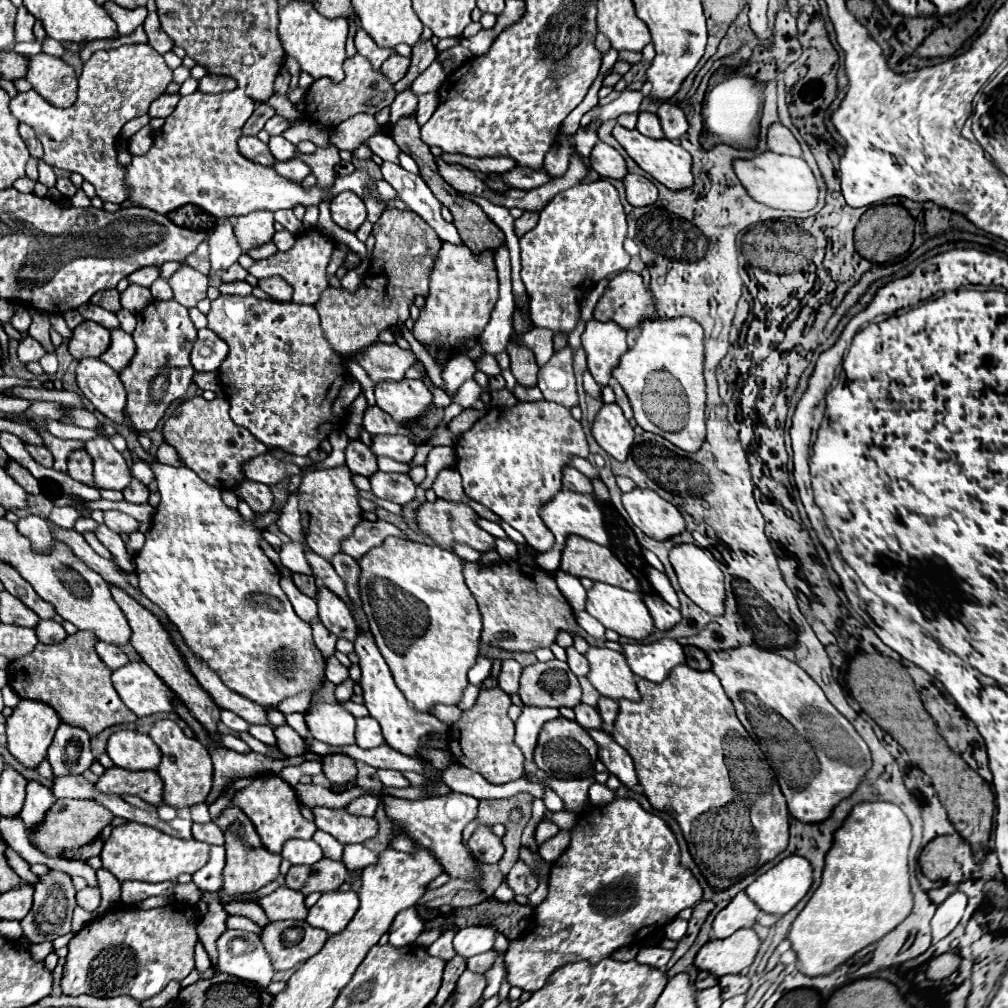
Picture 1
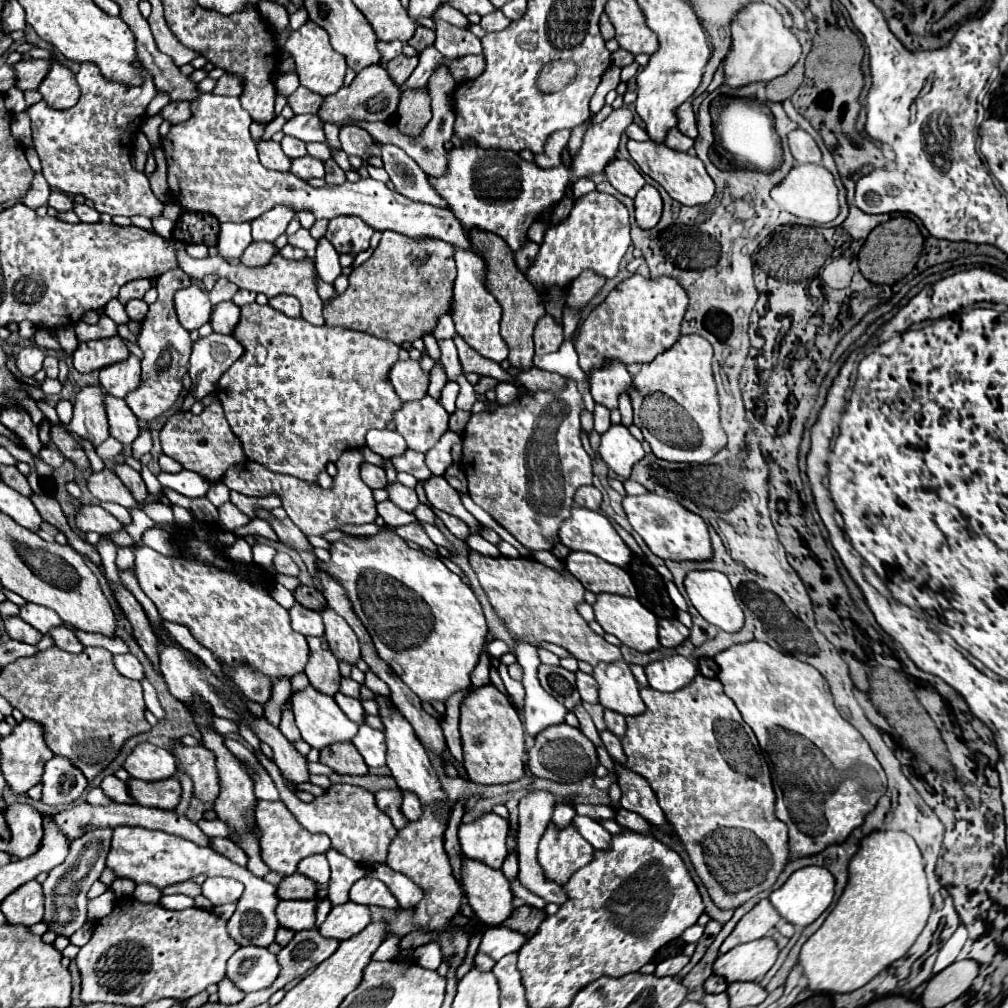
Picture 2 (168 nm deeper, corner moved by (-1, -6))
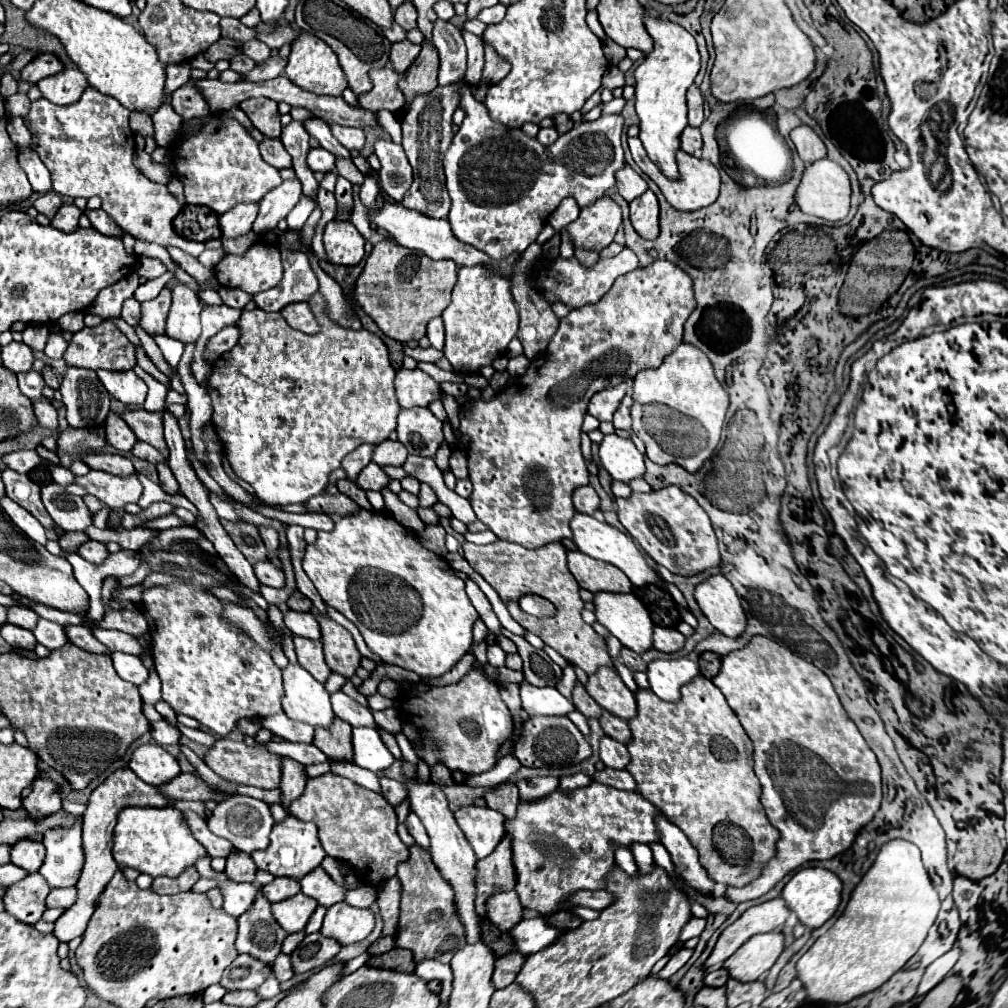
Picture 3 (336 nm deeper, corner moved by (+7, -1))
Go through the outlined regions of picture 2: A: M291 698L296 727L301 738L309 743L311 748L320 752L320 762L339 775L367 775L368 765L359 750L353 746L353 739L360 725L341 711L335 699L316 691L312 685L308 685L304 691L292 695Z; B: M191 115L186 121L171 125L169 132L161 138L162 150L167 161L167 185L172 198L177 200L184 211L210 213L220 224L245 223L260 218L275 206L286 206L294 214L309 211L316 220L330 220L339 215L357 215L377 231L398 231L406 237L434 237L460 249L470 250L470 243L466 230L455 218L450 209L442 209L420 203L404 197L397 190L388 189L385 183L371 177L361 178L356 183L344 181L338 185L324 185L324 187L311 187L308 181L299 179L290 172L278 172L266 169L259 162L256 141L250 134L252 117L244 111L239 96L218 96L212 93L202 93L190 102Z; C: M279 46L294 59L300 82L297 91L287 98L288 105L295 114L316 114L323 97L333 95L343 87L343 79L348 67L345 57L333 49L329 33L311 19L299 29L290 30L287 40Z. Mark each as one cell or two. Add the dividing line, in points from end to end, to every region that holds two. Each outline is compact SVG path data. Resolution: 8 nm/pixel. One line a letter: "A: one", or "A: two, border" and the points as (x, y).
A: two, border (352, 742), (335, 742), (319, 751)
B: one
C: two, border (300, 86), (306, 86), (322, 97)

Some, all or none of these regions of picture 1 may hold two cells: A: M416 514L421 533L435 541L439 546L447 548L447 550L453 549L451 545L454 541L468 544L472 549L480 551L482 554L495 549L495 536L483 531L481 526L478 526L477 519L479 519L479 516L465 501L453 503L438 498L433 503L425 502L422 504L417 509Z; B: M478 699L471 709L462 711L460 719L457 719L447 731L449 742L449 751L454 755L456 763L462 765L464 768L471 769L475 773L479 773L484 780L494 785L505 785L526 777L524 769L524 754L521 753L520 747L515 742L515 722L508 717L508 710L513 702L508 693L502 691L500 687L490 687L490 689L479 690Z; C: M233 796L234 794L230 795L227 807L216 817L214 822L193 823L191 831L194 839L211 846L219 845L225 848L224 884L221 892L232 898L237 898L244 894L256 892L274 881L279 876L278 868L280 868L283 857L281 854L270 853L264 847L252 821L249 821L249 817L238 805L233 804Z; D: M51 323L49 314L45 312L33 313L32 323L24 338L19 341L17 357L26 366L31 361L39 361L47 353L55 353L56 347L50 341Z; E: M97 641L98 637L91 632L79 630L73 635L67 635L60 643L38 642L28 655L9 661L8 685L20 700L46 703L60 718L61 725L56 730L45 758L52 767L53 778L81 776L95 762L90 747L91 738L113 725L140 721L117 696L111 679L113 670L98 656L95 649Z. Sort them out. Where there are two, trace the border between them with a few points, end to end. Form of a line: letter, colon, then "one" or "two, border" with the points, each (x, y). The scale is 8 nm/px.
A: one
B: one
C: two, border (214, 822), (223, 833), (224, 845)
D: two, border (25, 334), (35, 338), (46, 353)
E: two, border (61, 724), (79, 726), (91, 737)

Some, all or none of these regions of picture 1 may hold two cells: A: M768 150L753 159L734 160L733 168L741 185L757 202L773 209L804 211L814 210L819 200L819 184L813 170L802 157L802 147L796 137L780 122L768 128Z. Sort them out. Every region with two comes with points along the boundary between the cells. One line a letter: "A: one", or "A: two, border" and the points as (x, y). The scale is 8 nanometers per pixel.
A: two, border (768, 150), (780, 154), (801, 156)

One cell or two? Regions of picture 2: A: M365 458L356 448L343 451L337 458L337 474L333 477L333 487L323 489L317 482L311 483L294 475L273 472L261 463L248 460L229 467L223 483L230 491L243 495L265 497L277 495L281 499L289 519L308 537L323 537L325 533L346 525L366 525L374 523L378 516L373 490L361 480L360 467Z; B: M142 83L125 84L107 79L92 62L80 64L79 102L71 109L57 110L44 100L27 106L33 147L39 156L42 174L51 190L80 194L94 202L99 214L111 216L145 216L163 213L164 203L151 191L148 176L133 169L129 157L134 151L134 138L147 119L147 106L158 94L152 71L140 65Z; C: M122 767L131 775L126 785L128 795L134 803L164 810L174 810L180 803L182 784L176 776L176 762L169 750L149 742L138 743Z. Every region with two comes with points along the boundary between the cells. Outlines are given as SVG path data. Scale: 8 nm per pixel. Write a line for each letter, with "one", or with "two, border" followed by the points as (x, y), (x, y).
A: one
B: one
C: two, border (175, 776), (168, 776), (159, 780), (131, 778)

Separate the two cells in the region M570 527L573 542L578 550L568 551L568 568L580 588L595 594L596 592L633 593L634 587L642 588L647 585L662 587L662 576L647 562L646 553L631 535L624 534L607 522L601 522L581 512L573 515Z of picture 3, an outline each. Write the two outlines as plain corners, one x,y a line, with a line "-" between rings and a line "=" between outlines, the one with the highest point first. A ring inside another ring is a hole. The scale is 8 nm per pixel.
576,512
576,514
573,515
570,527
573,534
573,542
579,551
596,560
613,564
613,566
625,573
625,576
629,578
629,581
633,583
634,587
642,588
647,585
658,585
662,587
662,576
659,571
647,562
645,559
646,553
636,544
636,540
633,539
631,535
624,534
617,528
607,524
607,522
601,522
593,518
593,516
581,514
581,512
=
579,550
568,551
568,568
580,588
592,592
633,593
634,586
619,568

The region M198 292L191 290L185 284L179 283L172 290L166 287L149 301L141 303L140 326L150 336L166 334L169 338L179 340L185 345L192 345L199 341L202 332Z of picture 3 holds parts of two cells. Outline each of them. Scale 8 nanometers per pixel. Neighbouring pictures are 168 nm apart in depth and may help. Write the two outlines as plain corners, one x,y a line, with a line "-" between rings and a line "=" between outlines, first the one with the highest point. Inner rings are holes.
179,283
172,289
172,305
169,309
164,334
185,345
199,341
202,332
198,292
=
166,287
149,301
141,303
140,326
150,336
164,334
169,309
172,305
172,290

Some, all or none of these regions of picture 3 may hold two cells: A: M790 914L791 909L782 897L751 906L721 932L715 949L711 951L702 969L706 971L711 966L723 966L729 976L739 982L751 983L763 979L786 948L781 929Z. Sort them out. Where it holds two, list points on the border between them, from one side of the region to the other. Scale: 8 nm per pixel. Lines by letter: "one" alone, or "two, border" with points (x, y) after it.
A: two, border (780, 930), (777, 928), (753, 935), (722, 965)

